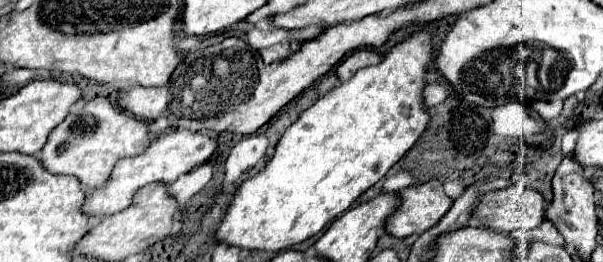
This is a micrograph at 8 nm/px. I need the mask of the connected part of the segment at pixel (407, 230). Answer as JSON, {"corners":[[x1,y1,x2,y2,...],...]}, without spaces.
{"corners":[[427,181,399,191,401,207,387,221,385,229,393,237,425,233,451,209,453,199,443,191,443,183]]}

